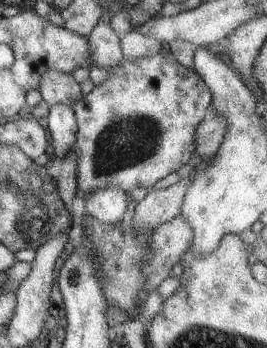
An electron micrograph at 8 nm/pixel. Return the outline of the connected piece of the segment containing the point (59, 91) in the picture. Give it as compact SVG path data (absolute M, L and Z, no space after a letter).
M47 70L39 78L38 92L48 106L63 104L71 106L81 97L79 84L73 80L71 74Z

